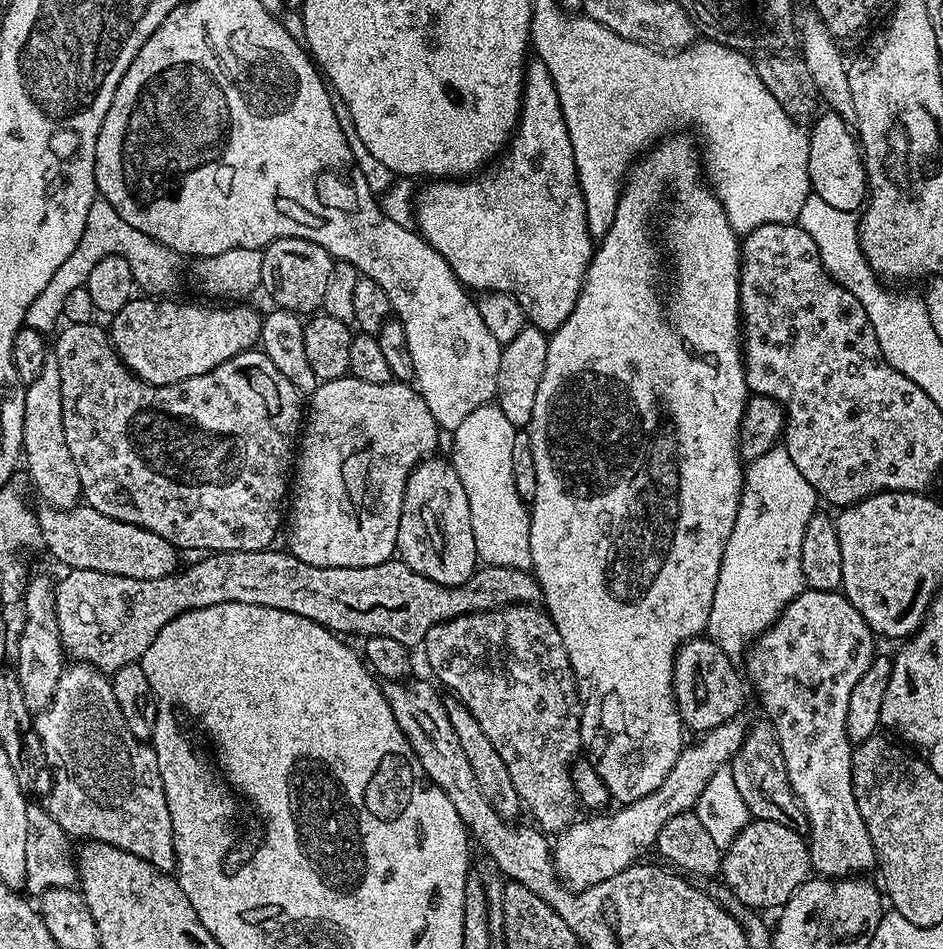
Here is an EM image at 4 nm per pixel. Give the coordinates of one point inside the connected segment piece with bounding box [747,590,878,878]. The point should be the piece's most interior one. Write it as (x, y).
(807, 664)

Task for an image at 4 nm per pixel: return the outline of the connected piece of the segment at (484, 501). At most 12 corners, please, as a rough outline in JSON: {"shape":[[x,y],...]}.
{"shape":[[518,430],[453,431],[450,463],[466,490],[477,557],[532,568],[532,514],[510,468],[464,468],[464,454],[514,452]]}

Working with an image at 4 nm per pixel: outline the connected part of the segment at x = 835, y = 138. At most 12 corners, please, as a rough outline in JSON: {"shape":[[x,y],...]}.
{"shape":[[831,110],[808,140],[811,191],[859,213],[865,183],[853,129]]}

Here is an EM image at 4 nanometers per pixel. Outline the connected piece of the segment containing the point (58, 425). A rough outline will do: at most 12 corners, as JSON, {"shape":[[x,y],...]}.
{"shape":[[45,351],[24,389],[22,460],[55,509],[82,500],[62,426],[62,370]]}

